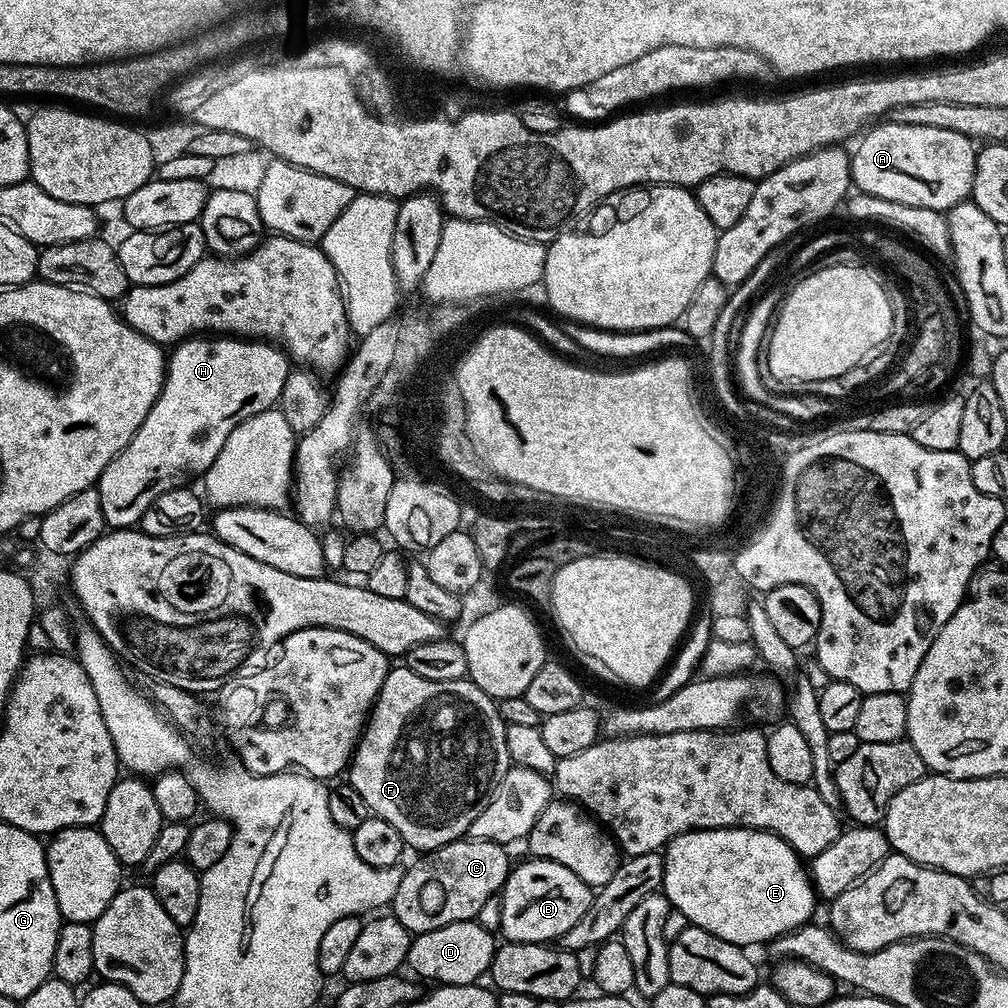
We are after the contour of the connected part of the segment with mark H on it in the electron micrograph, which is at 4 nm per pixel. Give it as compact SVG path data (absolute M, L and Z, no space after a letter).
M200 334L175 345L167 357L164 385L154 406L150 406L150 414L146 414L134 438L100 475L98 487L105 525L112 530L139 525L142 514L150 510L150 502L154 502L158 494L185 487L191 476L203 477L214 458L218 458L218 450L226 446L230 430L246 422L246 418L269 411L279 401L289 371L290 361L284 349L271 342L233 338L227 334L216 334L211 338Z

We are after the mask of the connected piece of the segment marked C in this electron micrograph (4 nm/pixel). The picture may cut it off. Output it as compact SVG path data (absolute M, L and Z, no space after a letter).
M461 838L431 849L398 882L398 894L390 905L391 915L413 934L438 930L450 922L476 920L482 906L503 888L510 871L509 849L503 844Z

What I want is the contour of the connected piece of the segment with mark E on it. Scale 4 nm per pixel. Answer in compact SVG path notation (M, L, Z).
M707 828L697 832L687 832L681 836L675 836L669 840L662 852L664 858L664 883L662 885L663 895L667 896L669 905L673 909L681 911L688 919L689 925L694 928L701 928L718 938L722 938L731 944L749 946L748 944L763 944L779 939L787 932L794 932L798 928L804 927L813 919L812 911L816 908L818 897L816 889L813 888L810 879L810 872L802 865L801 857L796 855L796 851L788 845L782 838L778 838L772 832L763 832L757 828Z

